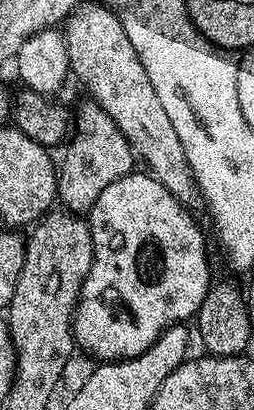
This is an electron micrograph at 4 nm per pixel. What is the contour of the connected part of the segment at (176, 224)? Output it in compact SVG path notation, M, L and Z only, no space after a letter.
M139 170L101 190L101 198L97 198L89 213L93 262L89 266L89 274L83 279L73 325L76 345L84 348L89 355L96 356L96 361L114 362L140 356L153 346L153 342L157 342L166 328L183 324L198 313L213 277L203 232L187 212L190 212L188 205L173 198L161 182Z

